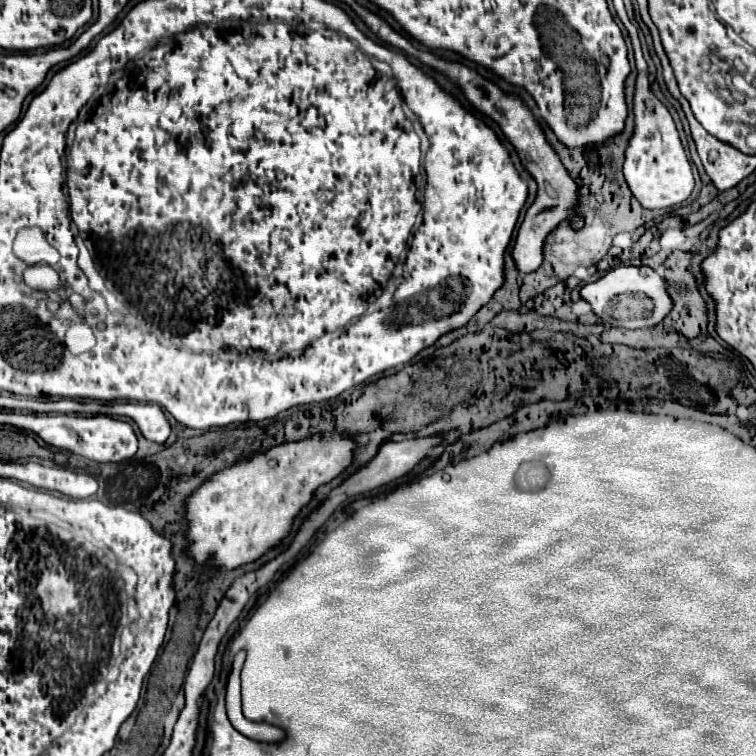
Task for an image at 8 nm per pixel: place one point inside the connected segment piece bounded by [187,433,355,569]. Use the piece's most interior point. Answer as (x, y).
(236, 516)

